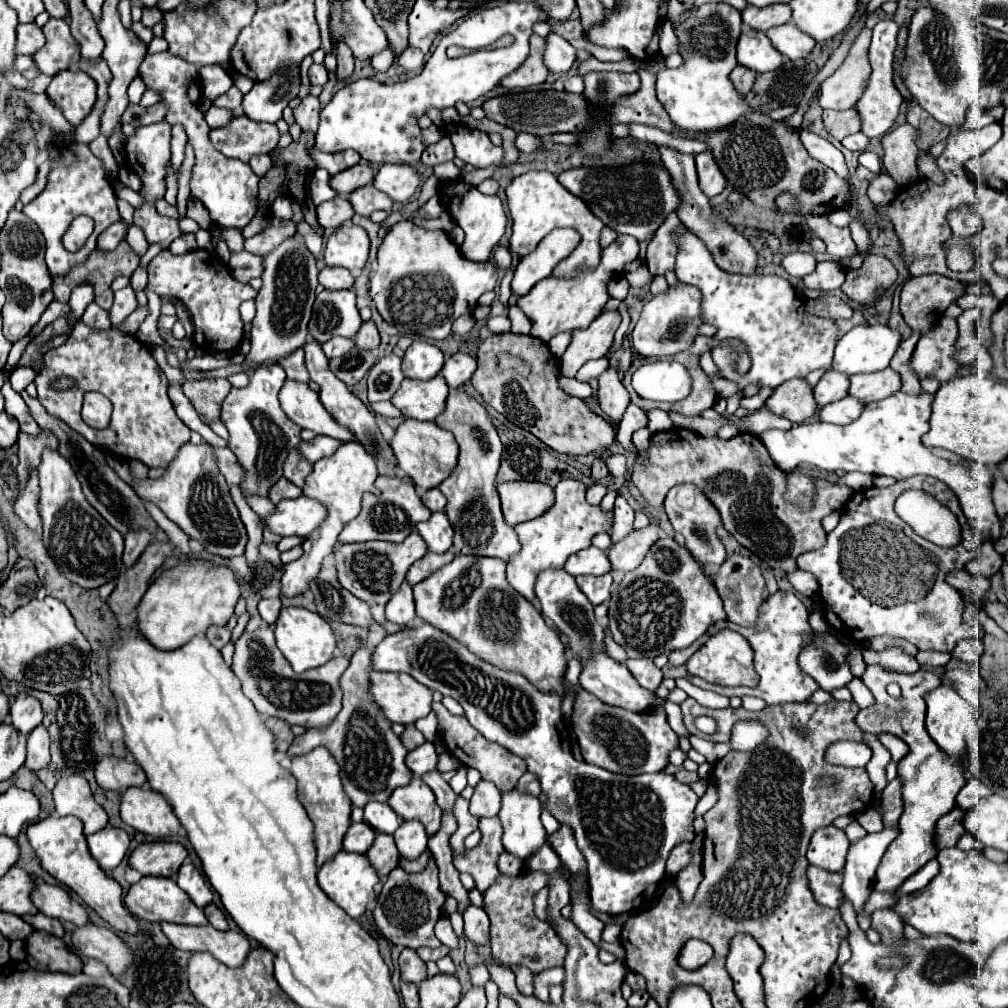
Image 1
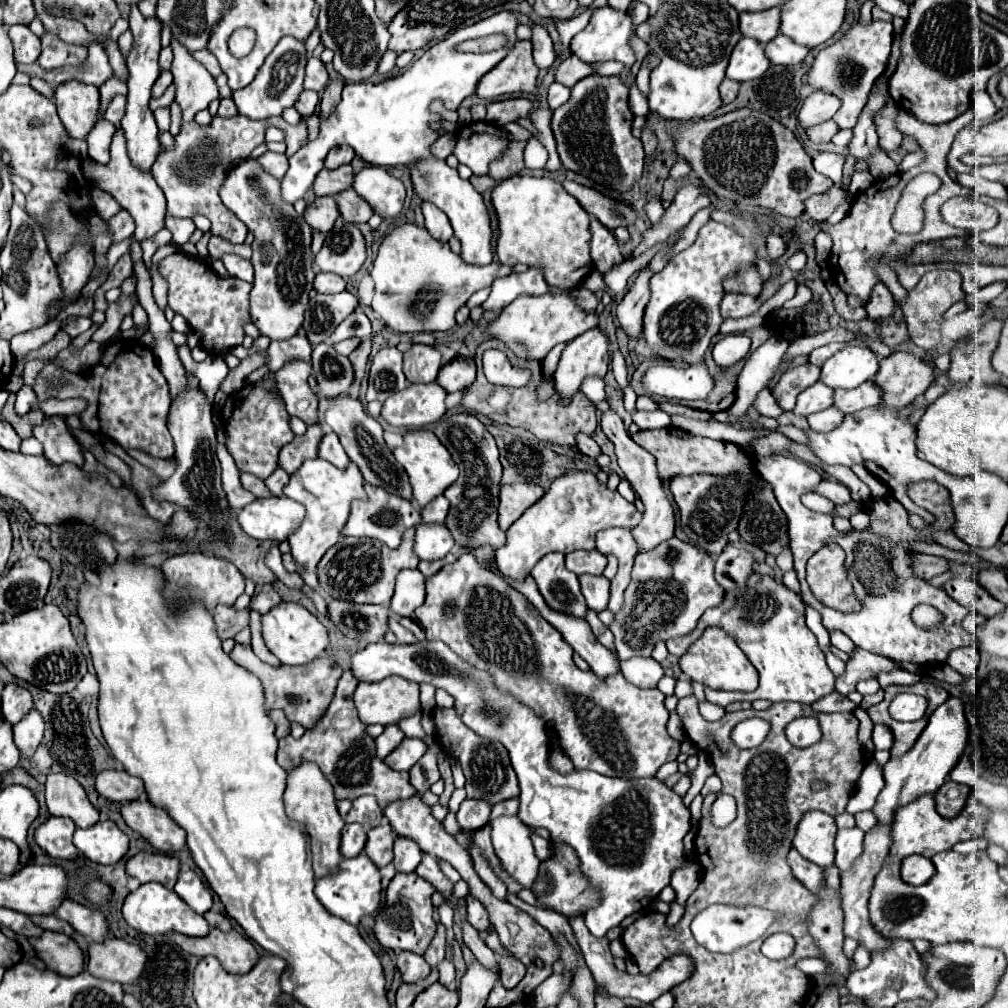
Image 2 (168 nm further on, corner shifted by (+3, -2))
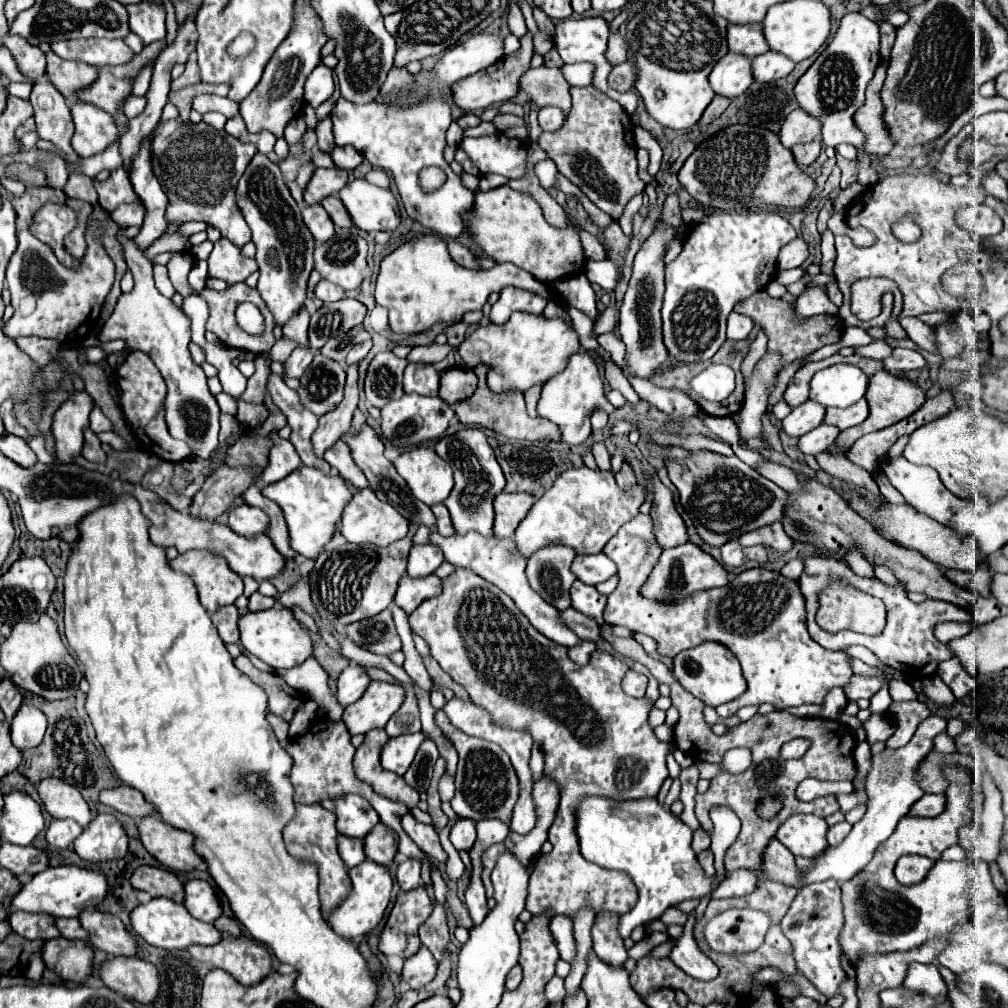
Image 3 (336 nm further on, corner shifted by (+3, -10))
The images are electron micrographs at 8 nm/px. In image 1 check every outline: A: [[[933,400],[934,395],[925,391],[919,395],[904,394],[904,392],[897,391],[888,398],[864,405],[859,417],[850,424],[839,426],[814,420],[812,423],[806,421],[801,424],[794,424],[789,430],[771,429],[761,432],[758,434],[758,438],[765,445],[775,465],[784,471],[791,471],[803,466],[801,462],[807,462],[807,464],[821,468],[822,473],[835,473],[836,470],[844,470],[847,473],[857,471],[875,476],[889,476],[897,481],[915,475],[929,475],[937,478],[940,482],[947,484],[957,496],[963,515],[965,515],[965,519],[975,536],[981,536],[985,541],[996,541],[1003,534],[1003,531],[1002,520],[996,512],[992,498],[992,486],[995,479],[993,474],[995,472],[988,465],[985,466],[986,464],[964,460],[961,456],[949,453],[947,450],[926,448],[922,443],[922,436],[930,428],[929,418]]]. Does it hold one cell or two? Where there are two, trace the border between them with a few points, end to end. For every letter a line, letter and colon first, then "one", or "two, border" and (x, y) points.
A: one

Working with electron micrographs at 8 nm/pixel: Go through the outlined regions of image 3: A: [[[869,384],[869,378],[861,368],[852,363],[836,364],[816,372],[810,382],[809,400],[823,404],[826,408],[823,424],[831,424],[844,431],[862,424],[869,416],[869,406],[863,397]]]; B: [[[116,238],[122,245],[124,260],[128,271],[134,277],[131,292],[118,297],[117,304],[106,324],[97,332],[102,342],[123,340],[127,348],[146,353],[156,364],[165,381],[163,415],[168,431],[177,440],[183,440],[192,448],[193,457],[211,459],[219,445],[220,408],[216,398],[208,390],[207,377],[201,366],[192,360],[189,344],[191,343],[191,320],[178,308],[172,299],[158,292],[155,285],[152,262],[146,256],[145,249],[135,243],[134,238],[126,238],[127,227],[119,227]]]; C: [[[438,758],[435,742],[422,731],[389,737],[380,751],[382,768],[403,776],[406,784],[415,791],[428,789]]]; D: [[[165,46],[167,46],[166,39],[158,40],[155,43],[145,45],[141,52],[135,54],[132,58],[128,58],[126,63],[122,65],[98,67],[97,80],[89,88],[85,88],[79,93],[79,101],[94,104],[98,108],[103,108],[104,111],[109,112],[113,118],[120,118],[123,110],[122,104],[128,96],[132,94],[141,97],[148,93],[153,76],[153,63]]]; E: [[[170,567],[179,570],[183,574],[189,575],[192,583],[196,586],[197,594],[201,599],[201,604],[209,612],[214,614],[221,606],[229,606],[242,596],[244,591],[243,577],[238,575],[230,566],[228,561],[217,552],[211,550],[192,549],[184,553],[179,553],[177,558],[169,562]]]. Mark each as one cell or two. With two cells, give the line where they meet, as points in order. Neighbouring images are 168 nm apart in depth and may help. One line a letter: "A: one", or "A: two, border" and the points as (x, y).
A: two, border (863, 397), (848, 407), (828, 406), (826, 408)
B: one
C: two, border (427, 738), (417, 748), (415, 756), (403, 775)
D: two, border (151, 68), (144, 68), (134, 78), (130, 89), (131, 93)
E: one

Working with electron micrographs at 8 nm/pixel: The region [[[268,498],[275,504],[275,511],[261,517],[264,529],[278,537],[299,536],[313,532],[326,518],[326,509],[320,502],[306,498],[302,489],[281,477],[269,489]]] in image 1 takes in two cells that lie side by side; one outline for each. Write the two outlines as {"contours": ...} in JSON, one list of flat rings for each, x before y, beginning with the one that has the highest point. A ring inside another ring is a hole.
{"contours":[[[281,477,273,487,269,489,268,498,273,504,278,504,281,500,293,499,302,496,302,489,293,482,289,482,285,477]],[[304,495,293,499,281,500,275,505,275,511,261,517,264,529,278,537,299,536,313,532,326,518,326,509,320,502]]]}

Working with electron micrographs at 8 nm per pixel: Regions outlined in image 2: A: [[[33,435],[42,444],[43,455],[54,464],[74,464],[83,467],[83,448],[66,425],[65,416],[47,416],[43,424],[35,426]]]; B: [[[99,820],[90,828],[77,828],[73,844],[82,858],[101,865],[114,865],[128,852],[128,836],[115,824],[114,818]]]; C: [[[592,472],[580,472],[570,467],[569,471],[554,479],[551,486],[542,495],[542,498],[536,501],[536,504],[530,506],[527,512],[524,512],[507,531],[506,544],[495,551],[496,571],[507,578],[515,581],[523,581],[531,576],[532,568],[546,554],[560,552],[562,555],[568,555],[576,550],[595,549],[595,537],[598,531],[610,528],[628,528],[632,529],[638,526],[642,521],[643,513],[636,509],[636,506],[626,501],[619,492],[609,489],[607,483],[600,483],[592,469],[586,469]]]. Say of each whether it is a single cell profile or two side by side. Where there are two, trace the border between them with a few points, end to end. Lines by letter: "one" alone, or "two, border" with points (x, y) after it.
A: one
B: one
C: one

